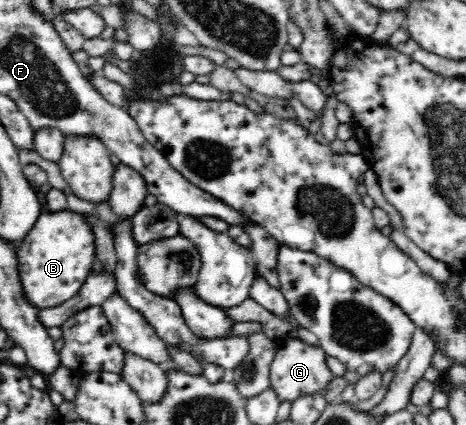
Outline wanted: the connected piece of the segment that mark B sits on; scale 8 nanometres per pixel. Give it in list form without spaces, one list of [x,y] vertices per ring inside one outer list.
[[[68,209],[41,214],[17,247],[19,279],[27,301],[40,310],[71,299],[85,283],[95,258],[94,233],[83,213]]]

